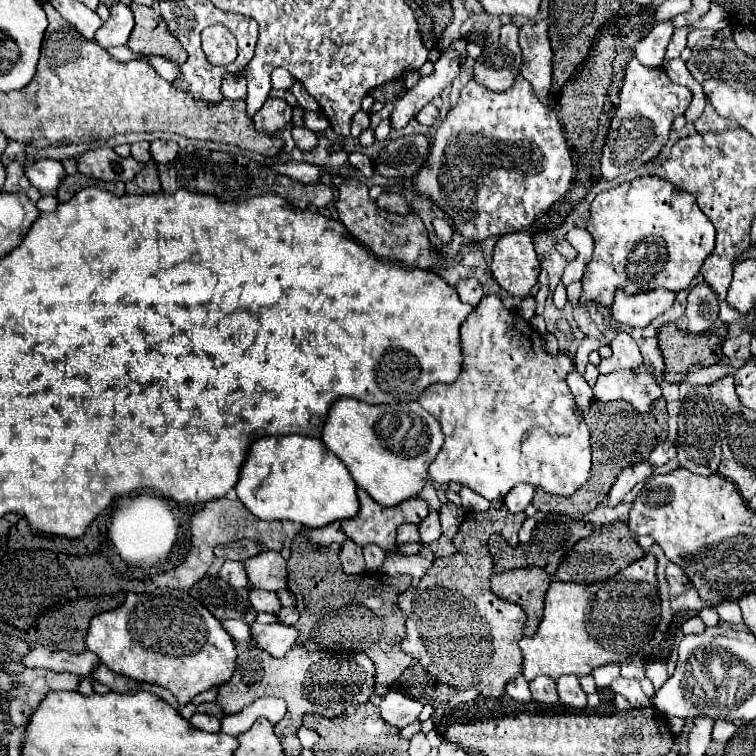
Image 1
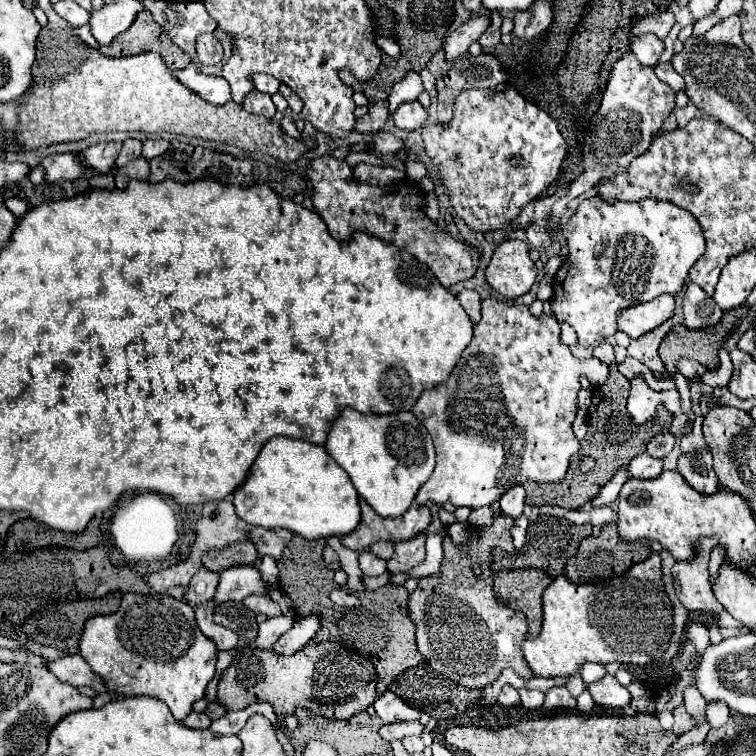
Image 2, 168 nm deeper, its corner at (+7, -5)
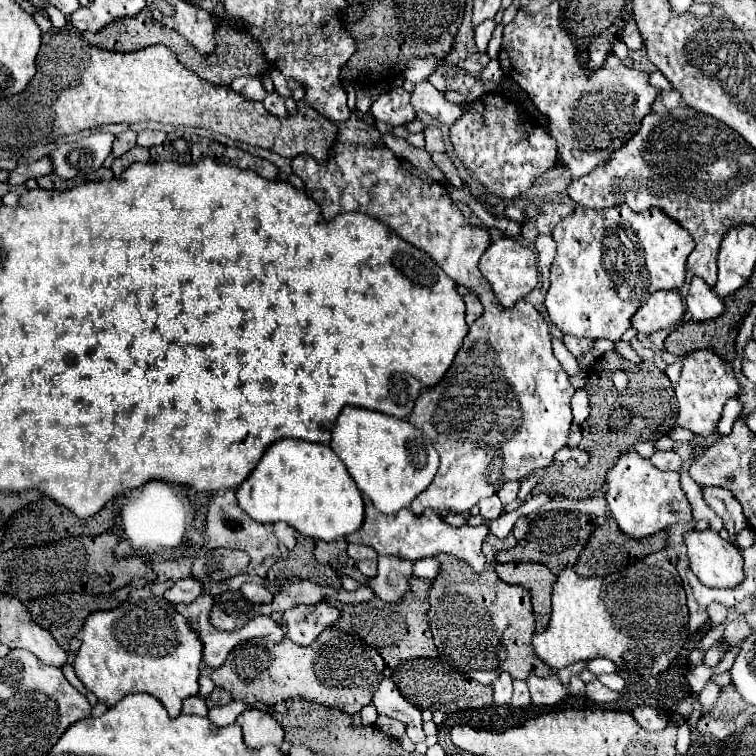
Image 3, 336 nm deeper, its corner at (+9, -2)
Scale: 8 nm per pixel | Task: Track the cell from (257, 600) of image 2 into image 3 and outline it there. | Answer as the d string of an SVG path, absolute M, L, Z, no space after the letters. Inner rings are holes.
M248 582L248 584L242 584L240 592L252 602L252 604L272 604L272 592L262 586L262 584L254 584L254 582Z

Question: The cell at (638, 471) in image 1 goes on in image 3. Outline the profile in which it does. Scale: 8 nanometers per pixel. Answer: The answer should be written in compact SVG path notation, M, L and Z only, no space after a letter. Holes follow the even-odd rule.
M654 452L650 456L650 462L660 468L660 470L680 470L682 468L682 460L676 452Z

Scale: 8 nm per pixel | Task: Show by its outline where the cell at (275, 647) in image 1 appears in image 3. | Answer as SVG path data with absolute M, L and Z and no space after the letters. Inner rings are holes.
M320 602L316 606L296 606L284 612L286 638L300 646L308 646L338 616L340 612L334 606L328 606L326 602Z

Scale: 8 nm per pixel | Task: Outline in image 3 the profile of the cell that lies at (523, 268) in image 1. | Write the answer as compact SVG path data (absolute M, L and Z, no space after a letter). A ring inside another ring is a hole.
M498 238L496 242L492 242L490 248L482 254L478 268L484 274L484 278L492 284L492 290L500 300L500 304L506 308L512 308L538 284L538 268L536 268L534 252L530 250L530 246L512 238Z

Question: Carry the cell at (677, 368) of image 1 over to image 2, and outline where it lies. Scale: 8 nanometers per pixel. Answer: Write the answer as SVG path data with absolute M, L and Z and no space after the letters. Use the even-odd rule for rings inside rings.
M740 305L736 309L730 309L730 311L724 311L724 317L718 325L714 327L708 327L708 329L688 329L684 325L676 325L662 341L660 345L660 359L664 361L668 373L676 373L676 363L678 359L682 357L688 357L688 359L694 359L698 363L702 363L706 369L718 369L720 361L718 361L718 351L720 347L724 345L726 337L736 329L736 323L740 323L740 319L748 313L748 307L746 305Z

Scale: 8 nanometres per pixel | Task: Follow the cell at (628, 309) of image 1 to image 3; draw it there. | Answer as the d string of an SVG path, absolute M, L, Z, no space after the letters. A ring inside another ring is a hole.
M660 290L648 298L644 306L632 316L632 328L638 334L652 334L662 328L674 326L684 312L678 290Z

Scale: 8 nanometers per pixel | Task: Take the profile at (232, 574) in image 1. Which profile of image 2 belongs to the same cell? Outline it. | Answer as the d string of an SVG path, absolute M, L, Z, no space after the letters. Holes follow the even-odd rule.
M202 567L192 577L192 581L188 585L188 591L184 593L184 599L188 603L192 603L192 605L194 603L204 603L204 601L212 599L212 595L216 593L216 579L218 579L218 573L212 573L212 571Z

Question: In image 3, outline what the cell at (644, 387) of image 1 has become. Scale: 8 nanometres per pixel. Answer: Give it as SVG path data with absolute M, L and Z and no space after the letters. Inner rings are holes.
M696 350L696 352L688 354L683 360L681 377L674 387L674 392L678 401L676 424L682 428L688 428L688 430L692 430L700 436L708 436L710 432L714 432L714 428L720 420L724 402L730 396L738 394L738 382L734 378L734 372L732 372L730 364L720 360L710 350ZM706 366L712 366L712 380L708 380Z

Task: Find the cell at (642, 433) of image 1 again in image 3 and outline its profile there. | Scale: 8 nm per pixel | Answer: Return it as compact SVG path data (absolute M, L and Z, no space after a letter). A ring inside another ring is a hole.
M608 352L596 360L594 366L588 370L588 382L584 386L588 398L590 398L590 416L582 422L582 442L580 448L588 448L592 458L584 468L578 468L574 460L556 462L550 468L542 472L534 472L538 478L538 484L534 486L538 492L548 494L564 494L570 499L585 499L594 495L606 482L608 470L618 462L618 458L632 448L636 442L648 442L658 440L660 436L668 434L676 426L678 416L678 402L674 396L672 382L664 372L660 372L652 362L632 364L624 360L618 352ZM614 370L626 370L628 372L628 388L622 392L614 388L612 374ZM662 404L668 404L662 408ZM658 418L668 420L658 420Z

